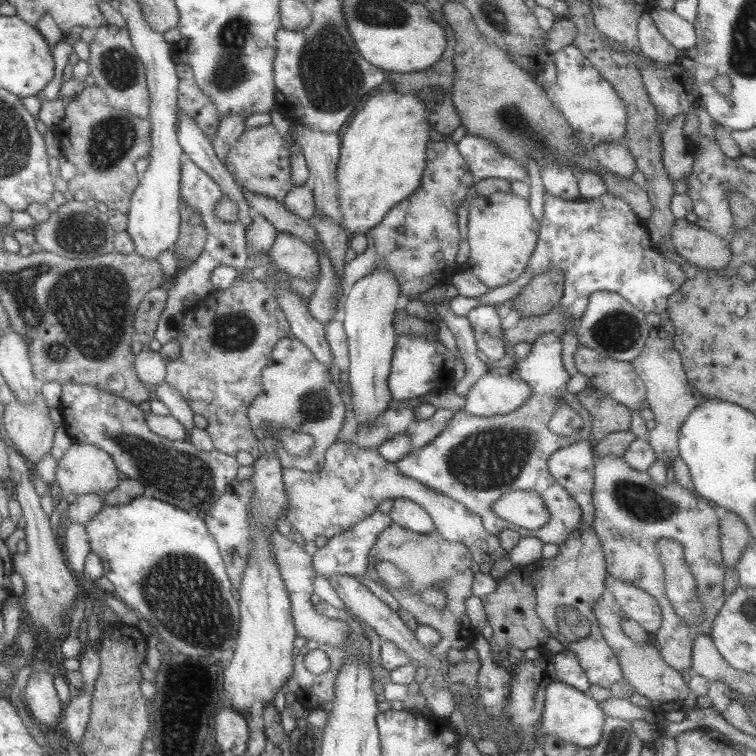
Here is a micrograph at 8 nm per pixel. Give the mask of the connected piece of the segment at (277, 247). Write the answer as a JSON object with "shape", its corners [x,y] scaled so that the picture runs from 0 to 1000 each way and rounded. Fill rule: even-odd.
{"shape":[[[381,308],[365,311],[353,340],[366,356],[393,369],[419,369],[423,362],[415,328]]]}

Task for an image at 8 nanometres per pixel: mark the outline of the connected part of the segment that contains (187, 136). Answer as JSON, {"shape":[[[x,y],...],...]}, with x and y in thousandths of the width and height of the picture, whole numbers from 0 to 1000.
{"shape":[[[234,146],[234,189],[257,220],[271,228],[288,245],[292,258],[306,265],[313,275],[313,296],[321,306],[329,303],[335,282],[308,233],[283,204],[279,188],[266,175],[259,161]]]}

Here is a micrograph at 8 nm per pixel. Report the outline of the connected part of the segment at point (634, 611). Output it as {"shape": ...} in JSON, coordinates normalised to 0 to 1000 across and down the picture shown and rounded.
{"shape":[[[808,759],[800,762],[800,776],[812,788],[812,796],[819,799],[828,819],[837,820],[858,840],[870,833],[876,810],[868,791],[837,772],[811,765]]]}

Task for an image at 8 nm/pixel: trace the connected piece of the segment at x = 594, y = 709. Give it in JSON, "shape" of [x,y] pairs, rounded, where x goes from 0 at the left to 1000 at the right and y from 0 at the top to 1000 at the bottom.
{"shape":[[[730,901],[721,913],[718,944],[712,958],[720,972],[739,975],[747,987],[786,988],[795,976],[800,944],[784,923],[746,905]]]}

